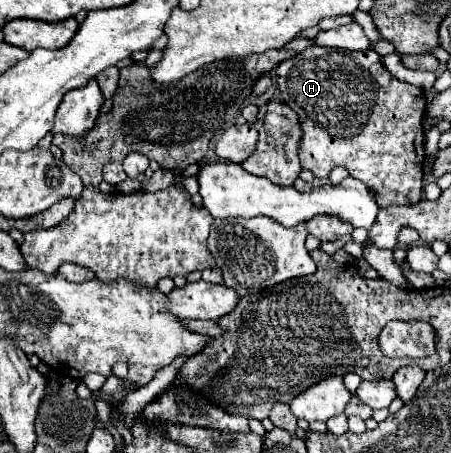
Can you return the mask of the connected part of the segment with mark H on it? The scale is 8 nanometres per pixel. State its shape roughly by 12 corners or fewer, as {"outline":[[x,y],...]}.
{"outline":[[367,51],[279,63],[301,167],[423,193],[421,87]]}

